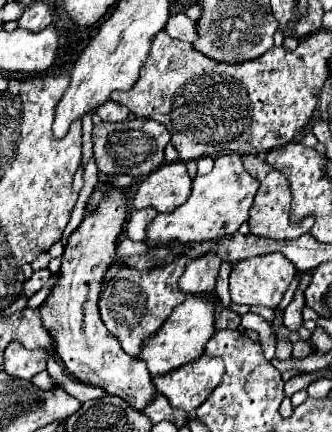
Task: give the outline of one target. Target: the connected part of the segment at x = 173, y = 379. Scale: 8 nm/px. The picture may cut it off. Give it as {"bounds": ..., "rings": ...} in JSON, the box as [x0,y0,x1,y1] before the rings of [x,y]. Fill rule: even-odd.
{"bounds":[154,355,224,413],"rings":[[[202,355],[198,361],[186,363],[168,375],[154,377],[160,395],[168,397],[170,405],[186,413],[198,409],[224,375],[224,361]]]}

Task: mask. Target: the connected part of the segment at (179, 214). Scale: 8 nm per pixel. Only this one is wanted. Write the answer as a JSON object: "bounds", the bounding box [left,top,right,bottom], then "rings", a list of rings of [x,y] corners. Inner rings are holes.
{"bounds":[144,155,259,247],"rings":[[[222,155],[214,161],[214,169],[192,181],[192,195],[184,205],[174,209],[172,213],[160,213],[146,227],[144,243],[148,247],[162,247],[172,241],[208,241],[222,235],[236,233],[238,227],[248,221],[248,209],[252,207],[254,195],[259,182],[244,167],[240,155]],[[244,175],[244,177],[242,177]]]}

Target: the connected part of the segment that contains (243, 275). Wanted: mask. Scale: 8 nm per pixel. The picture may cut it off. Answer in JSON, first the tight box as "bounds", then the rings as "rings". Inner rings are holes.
{"bounds":[230,253,296,309],"rings":[[[268,253],[260,257],[250,257],[236,263],[236,269],[230,273],[230,297],[238,305],[264,305],[270,309],[276,309],[282,301],[296,269],[290,259],[286,259],[282,253]]]}

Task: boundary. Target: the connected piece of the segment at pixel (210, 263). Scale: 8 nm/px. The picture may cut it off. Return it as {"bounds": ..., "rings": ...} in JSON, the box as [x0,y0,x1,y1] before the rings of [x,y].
{"bounds":[180,253,220,295],"rings":[[[212,253],[192,259],[186,265],[184,275],[180,277],[180,291],[186,295],[202,295],[202,293],[214,293],[216,291],[216,279],[220,271],[220,259]]]}

